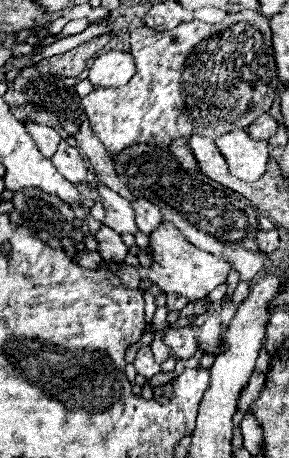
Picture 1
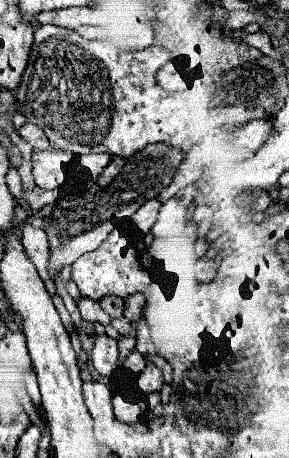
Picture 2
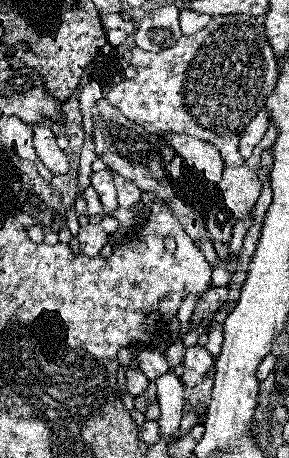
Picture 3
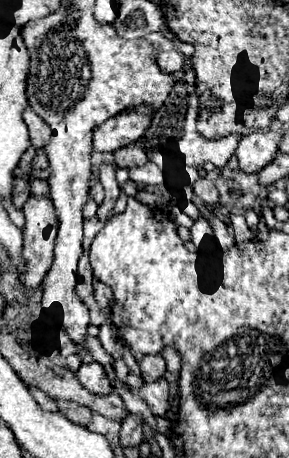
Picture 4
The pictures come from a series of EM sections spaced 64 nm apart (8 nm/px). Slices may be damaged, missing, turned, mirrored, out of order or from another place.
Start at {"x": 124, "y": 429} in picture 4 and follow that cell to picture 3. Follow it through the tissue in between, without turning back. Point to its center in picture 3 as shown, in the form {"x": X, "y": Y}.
{"x": 179, "y": 452}

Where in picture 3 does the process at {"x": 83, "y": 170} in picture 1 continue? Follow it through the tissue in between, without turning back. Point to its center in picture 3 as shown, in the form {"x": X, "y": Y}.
{"x": 45, "y": 142}

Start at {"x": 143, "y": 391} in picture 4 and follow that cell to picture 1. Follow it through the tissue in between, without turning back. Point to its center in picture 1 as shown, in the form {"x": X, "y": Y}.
{"x": 144, "y": 364}

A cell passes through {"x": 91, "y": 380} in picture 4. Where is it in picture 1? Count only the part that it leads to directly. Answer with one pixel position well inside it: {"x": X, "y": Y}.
{"x": 180, "y": 342}

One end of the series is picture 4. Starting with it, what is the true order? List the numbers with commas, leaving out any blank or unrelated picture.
4, 3, 2, 1

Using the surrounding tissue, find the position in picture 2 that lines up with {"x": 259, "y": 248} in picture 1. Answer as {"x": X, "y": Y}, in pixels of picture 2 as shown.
{"x": 41, "y": 253}

